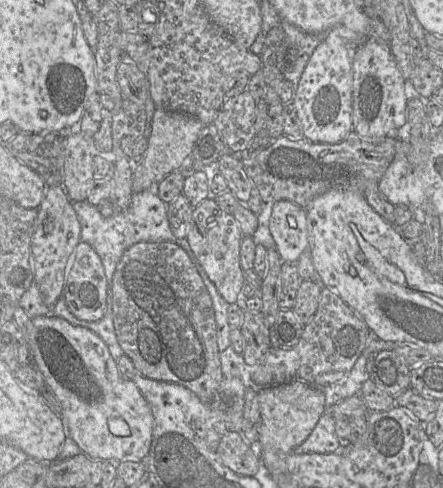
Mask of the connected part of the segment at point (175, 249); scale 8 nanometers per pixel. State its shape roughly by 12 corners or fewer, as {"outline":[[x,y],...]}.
{"outline":[[132,245],[111,289],[136,370],[211,404],[214,308],[185,250]]}

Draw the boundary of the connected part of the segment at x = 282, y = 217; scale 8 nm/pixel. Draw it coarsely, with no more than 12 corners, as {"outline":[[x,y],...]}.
{"outline":[[273,204],[271,235],[284,262],[309,248],[305,208]]}

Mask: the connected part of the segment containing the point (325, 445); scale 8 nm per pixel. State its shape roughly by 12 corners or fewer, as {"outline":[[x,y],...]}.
{"outline":[[324,413],[310,435],[292,452],[341,450],[335,419]]}

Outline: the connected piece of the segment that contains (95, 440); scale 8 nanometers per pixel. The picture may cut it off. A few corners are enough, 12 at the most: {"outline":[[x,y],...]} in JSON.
{"outline":[[36,316],[31,361],[93,459],[142,461],[153,414],[105,342]]}

